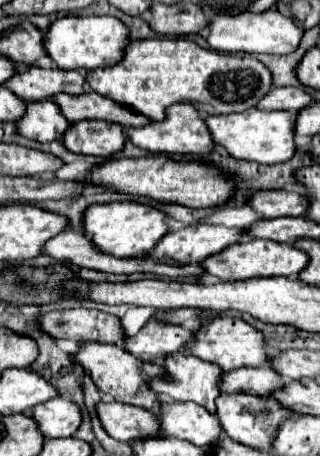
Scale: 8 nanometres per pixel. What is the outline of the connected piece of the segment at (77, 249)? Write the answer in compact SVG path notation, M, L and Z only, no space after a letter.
M73 229L61 231L59 235L55 235L53 239L49 239L45 243L43 249L45 255L51 255L53 259L61 261L61 263L69 263L75 267L87 267L87 269L95 269L95 271L105 271L105 273L157 273L157 275L167 275L167 277L199 277L205 273L205 269L199 263L191 263L191 265L169 265L163 261L155 261L149 255L143 257L133 257L133 259L113 259L113 255L101 255L101 251L97 251L97 247L93 247L93 241L87 239L83 233L77 233Z

